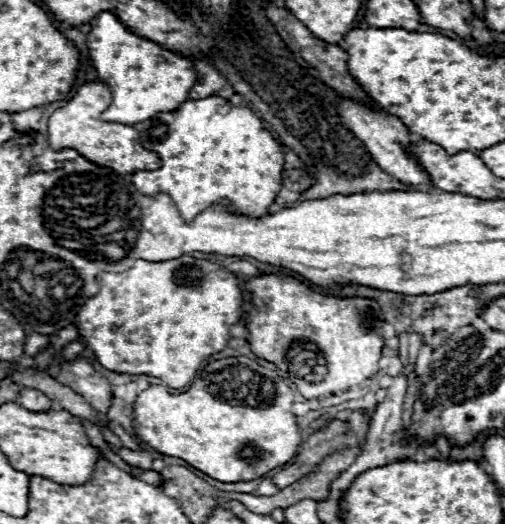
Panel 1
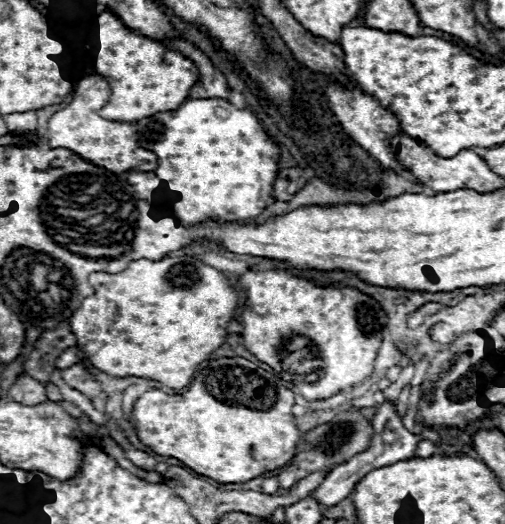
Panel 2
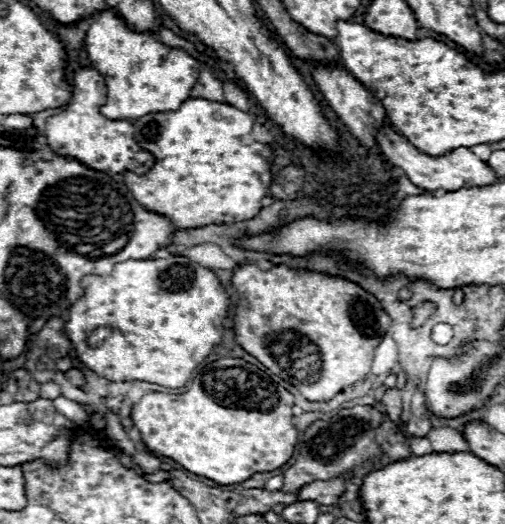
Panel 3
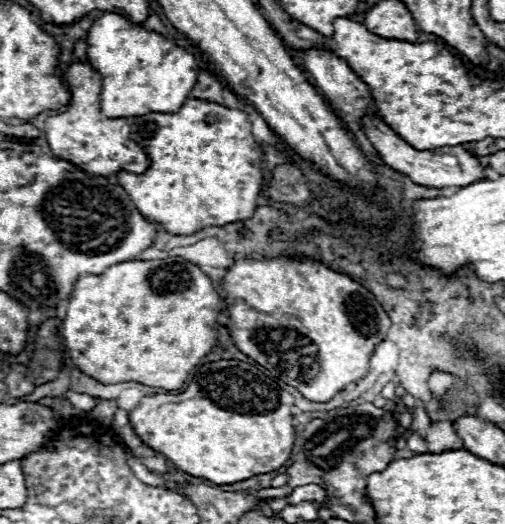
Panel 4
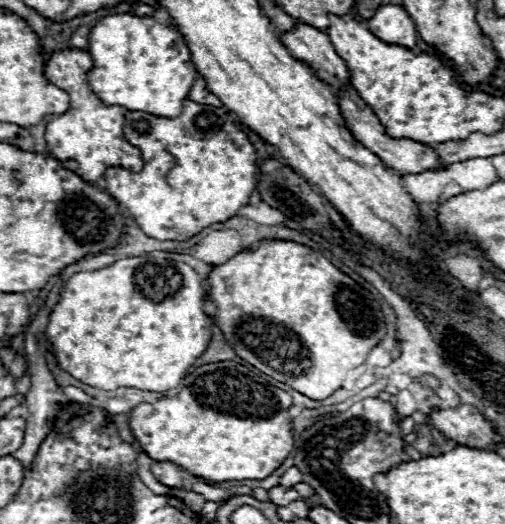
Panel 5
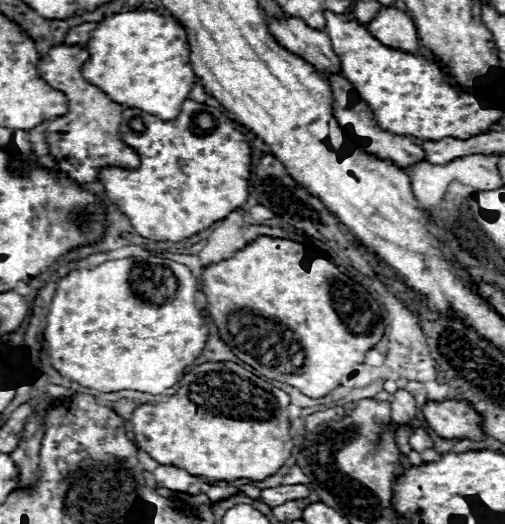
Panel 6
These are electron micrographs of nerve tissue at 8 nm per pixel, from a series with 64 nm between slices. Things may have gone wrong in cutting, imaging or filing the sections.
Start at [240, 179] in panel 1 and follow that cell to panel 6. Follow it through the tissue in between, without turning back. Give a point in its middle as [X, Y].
[194, 171]

